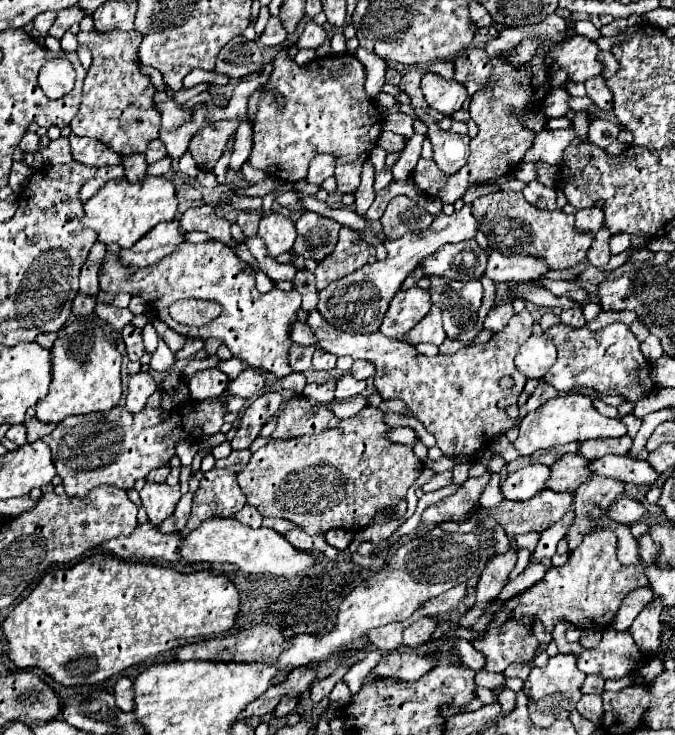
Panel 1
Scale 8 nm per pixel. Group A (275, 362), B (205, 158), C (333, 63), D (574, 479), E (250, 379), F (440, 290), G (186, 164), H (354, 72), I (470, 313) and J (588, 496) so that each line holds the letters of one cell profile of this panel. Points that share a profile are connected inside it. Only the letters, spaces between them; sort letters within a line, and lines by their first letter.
A
B
C H
D
E
F I
G
J

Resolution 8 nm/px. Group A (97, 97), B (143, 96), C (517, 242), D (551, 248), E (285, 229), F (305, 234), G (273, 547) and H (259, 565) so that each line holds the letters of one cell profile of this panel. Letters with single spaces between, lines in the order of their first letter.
A B
C D
E
F
G H

